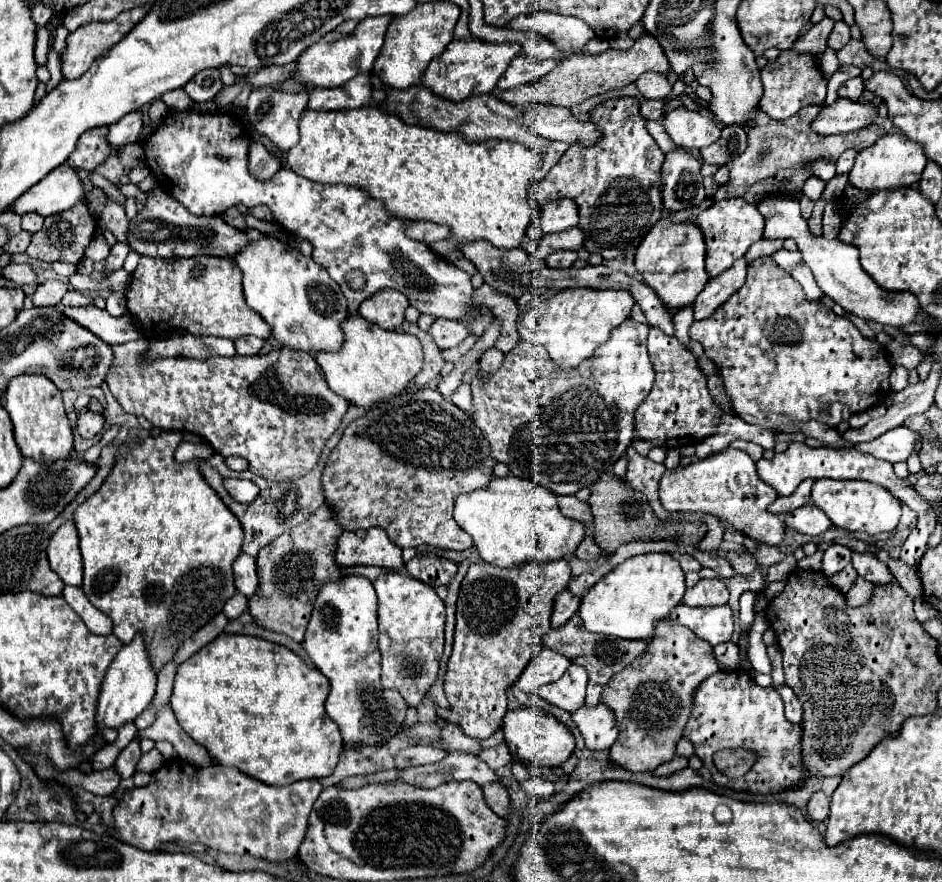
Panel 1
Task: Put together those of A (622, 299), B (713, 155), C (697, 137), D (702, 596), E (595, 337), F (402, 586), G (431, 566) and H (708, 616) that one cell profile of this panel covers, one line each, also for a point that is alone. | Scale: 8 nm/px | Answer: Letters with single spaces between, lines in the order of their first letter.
A E
B
C
D
F
G
H

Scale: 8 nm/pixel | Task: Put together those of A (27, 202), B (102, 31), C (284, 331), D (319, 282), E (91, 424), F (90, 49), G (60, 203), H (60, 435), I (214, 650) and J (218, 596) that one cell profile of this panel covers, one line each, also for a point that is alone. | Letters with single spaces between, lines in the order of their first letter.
A G
B F
C D
E
H
I
J

